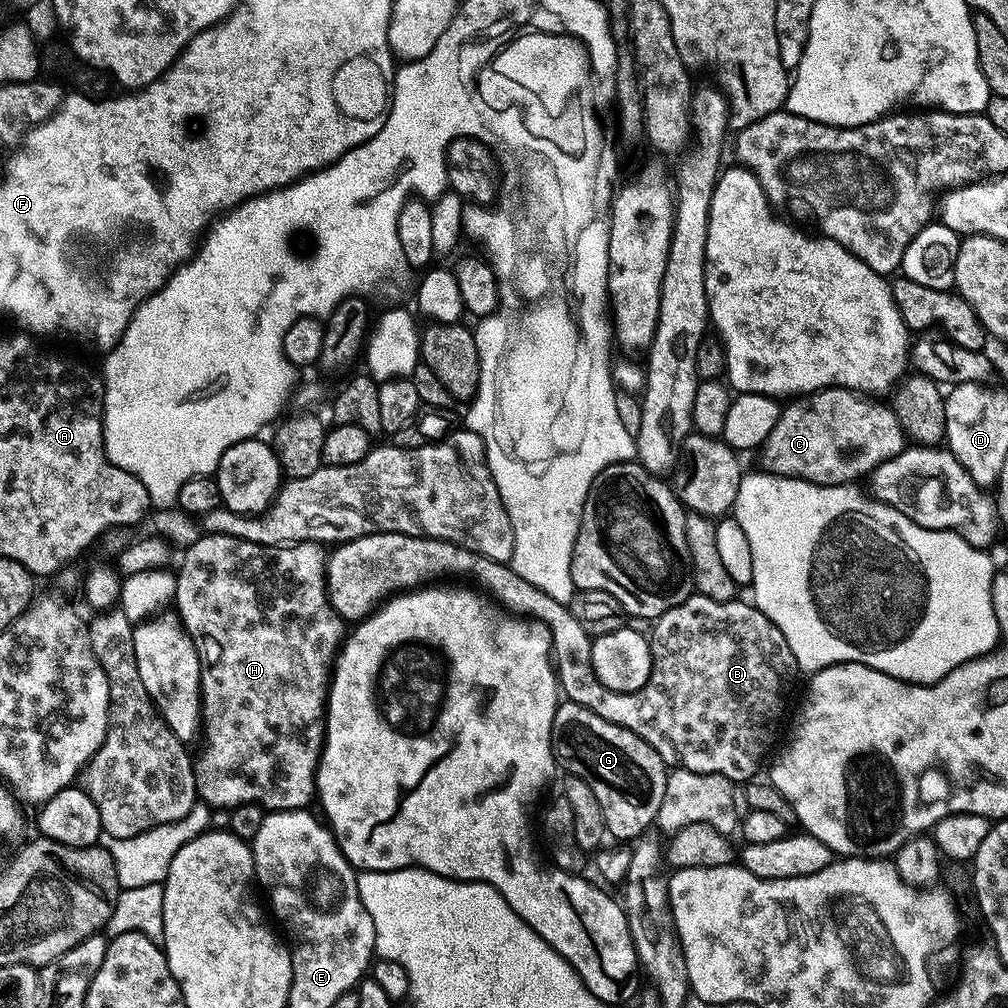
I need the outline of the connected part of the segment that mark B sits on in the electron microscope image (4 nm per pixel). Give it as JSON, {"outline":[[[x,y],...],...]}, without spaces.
{"outline":[[[693,594],[690,598],[686,598],[686,602],[666,610],[661,616],[657,616],[651,625],[651,628],[653,627],[652,632],[650,631],[650,643],[652,645],[650,678],[646,682],[646,686],[642,686],[637,692],[629,693],[611,692],[608,688],[600,685],[600,681],[596,679],[594,674],[594,662],[592,661],[593,637],[588,636],[586,630],[582,630],[582,626],[578,626],[574,614],[571,610],[568,610],[564,617],[554,618],[547,624],[552,635],[552,658],[559,691],[578,706],[596,712],[598,718],[606,718],[606,722],[614,722],[614,726],[622,726],[626,730],[638,734],[651,748],[656,749],[665,761],[672,762],[672,759],[676,759],[675,763],[681,768],[694,770],[695,772],[705,772],[706,774],[722,774],[733,782],[747,782],[753,779],[759,773],[756,771],[759,770],[764,755],[771,750],[772,743],[776,740],[776,731],[779,730],[780,719],[784,716],[784,683],[791,678],[792,672],[797,671],[797,666],[790,646],[786,646],[786,638],[782,638],[782,630],[778,630],[778,626],[774,626],[774,622],[770,622],[770,618],[766,618],[766,614],[762,614],[755,603],[747,602],[748,604],[743,604],[740,600],[740,598],[735,598],[728,601],[715,601],[713,598]]]}

